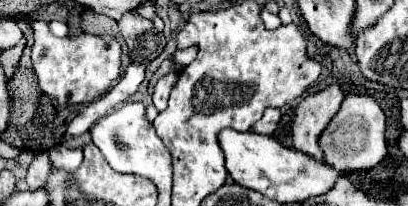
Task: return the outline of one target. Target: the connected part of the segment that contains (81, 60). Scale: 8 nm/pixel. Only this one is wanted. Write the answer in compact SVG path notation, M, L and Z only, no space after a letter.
M43 20L33 24L35 44L33 44L33 68L39 78L39 86L47 98L57 106L93 102L109 92L115 82L121 78L121 44L117 42L117 50L109 36L95 34L79 34L73 38L57 38L49 32Z

